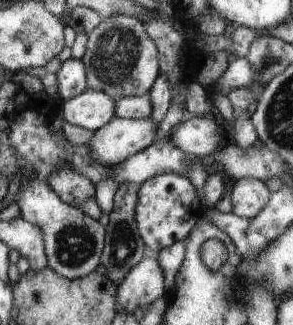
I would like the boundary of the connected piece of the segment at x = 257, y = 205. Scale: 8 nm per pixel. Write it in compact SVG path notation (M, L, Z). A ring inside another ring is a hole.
M242 178L233 182L230 195L232 203L232 214L240 219L256 217L272 197L272 192L266 183L254 178Z

